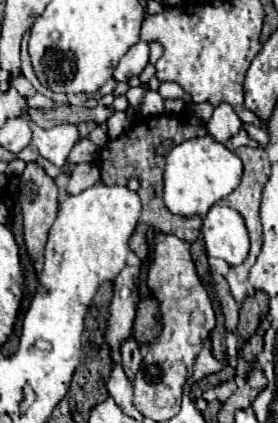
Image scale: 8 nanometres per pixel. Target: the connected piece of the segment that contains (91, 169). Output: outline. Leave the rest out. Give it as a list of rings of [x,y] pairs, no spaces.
[[[77,164],[69,176],[67,194],[79,194],[99,182],[99,168],[95,164]]]

